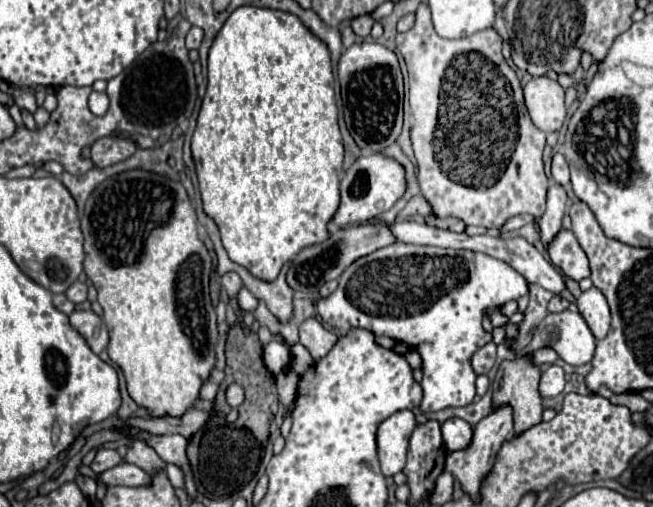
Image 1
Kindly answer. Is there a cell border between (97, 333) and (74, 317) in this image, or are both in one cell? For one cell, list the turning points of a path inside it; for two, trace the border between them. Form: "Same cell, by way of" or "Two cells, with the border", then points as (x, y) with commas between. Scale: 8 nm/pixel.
Same cell, by way of (94, 322)

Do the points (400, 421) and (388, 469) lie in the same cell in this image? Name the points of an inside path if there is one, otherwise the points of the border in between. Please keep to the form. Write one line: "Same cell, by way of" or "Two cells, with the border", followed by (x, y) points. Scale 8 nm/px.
Same cell, by way of (402, 431), (388, 462)

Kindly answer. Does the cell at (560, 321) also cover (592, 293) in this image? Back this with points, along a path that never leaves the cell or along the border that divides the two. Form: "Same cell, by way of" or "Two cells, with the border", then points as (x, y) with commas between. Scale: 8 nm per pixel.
Two cells, with the border (574, 307), (578, 309), (585, 322), (587, 322), (587, 326), (591, 329), (596, 341)

